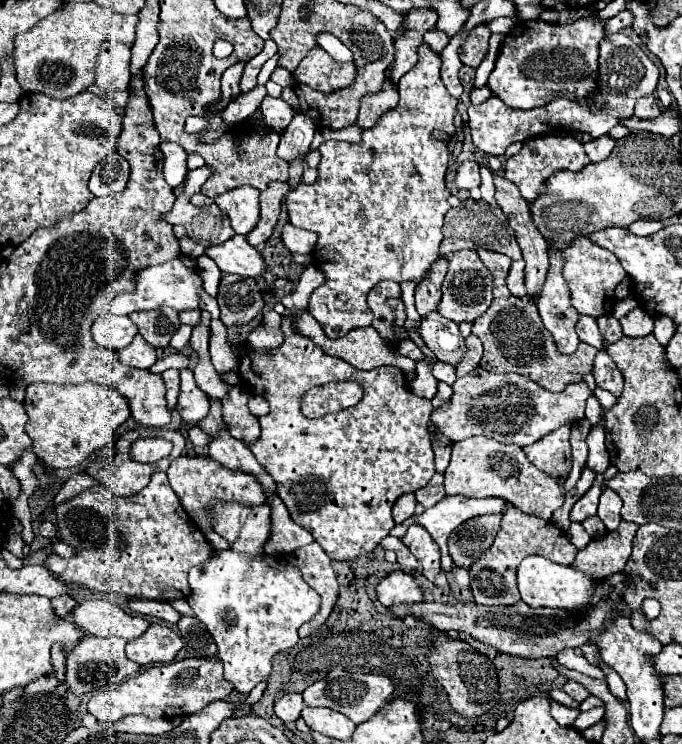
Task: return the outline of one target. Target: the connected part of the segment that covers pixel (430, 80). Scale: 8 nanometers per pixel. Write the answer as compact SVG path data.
M421 44L419 46L419 62L413 70L409 70L401 80L399 80L399 104L393 108L393 110L387 110L375 126L363 130L361 134L361 140L357 144L349 144L349 142L337 142L337 140L325 140L321 146L319 146L319 154L321 154L321 162L317 166L317 182L315 184L305 184L301 182L295 190L291 190L287 194L287 214L289 214L289 222L297 228L303 228L303 230L311 230L317 234L317 242L315 242L315 248L313 248L313 254L311 254L311 260L313 264L325 274L325 284L321 284L313 294L311 294L311 302L309 302L309 312L313 314L313 318L321 324L325 336L329 338L341 338L345 336L349 330L353 328L359 328L359 326L371 326L373 322L373 314L367 306L367 294L371 292L373 286L377 286L381 280L393 280L393 282L415 282L419 284L429 272L431 272L431 264L435 260L441 258L439 254L439 244L443 240L443 232L441 232L441 226L443 226L443 218L447 214L447 210L451 208L449 206L449 196L451 192L447 190L445 186L445 172L447 172L447 166L449 166L449 148L445 142L439 142L439 140L433 140L431 138L431 132L433 130L443 130L447 134L455 134L455 126L453 126L453 114L455 114L455 106L457 106L457 100L453 96L449 96L449 92L445 90L443 82L439 80L439 68L441 68L441 62L439 62L439 56L427 46L427 44Z

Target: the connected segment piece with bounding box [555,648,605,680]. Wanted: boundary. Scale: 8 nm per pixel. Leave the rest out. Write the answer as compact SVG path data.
M573 648L561 650L555 658L557 658L557 662L559 662L561 666L565 666L565 668L569 668L569 670L577 670L577 672L583 672L583 674L587 674L587 676L593 676L593 678L601 678L601 680L605 680L601 668L589 664L589 662L585 660L585 656L583 656L583 654L577 654Z

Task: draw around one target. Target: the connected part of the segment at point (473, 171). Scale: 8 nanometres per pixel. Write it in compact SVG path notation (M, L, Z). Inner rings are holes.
M463 162L457 170L457 178L455 178L457 186L463 190L471 190L473 186L481 184L481 176L477 170L477 162Z

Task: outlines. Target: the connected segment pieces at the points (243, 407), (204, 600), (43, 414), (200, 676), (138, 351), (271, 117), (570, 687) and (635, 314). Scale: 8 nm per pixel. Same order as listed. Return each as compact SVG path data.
M233 386L221 402L223 422L227 425L233 438L237 438L245 444L259 440L259 434L261 434L259 420L247 408L249 396L251 394L247 394L247 390L243 390L243 386Z
M217 550L213 556L189 570L191 594L187 598L195 616L207 626L215 644L219 646L217 656L225 664L225 678L235 686L241 696L247 696L263 678L271 674L271 660L277 652L293 648L299 640L297 630L301 624L309 622L321 604L319 594L307 586L299 568L283 562L277 556L249 556L235 550Z
M31 384L23 400L29 416L27 434L33 440L33 452L55 470L83 464L95 450L101 450L115 436L115 430L129 418L129 402L111 386L99 384Z
M189 658L165 666L153 666L129 678L125 684L109 690L99 690L89 700L89 712L101 722L117 722L127 714L145 714L149 718L165 718L167 714L193 714L209 702L223 700L233 686L223 678L219 658Z
M135 336L135 340L119 350L119 358L125 366L131 366L131 368L141 368L141 370L147 370L151 368L155 362L157 362L157 354L155 354L155 348L143 340L143 336Z
M263 98L261 110L263 110L265 124L269 128L273 128L277 134L281 134L289 126L289 122L293 118L291 106L285 100L279 100L279 98Z
M569 680L565 686L563 686L563 690L571 696L571 698L575 698L577 702L583 702L585 698L589 698L591 696L591 692L583 686L583 684L579 684L579 682L573 682L573 680Z
M637 306L627 316L623 316L619 322L625 336L637 338L647 336L647 334L653 332L655 316L653 314L647 314L643 310L643 306Z

